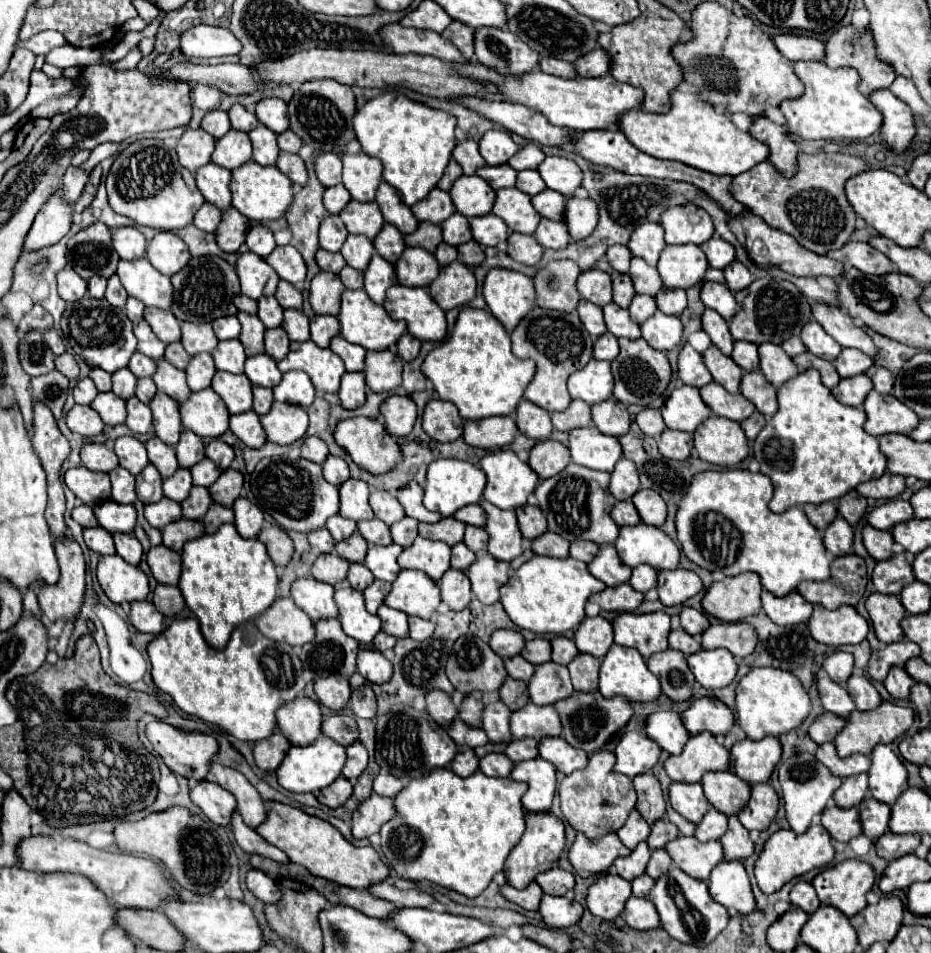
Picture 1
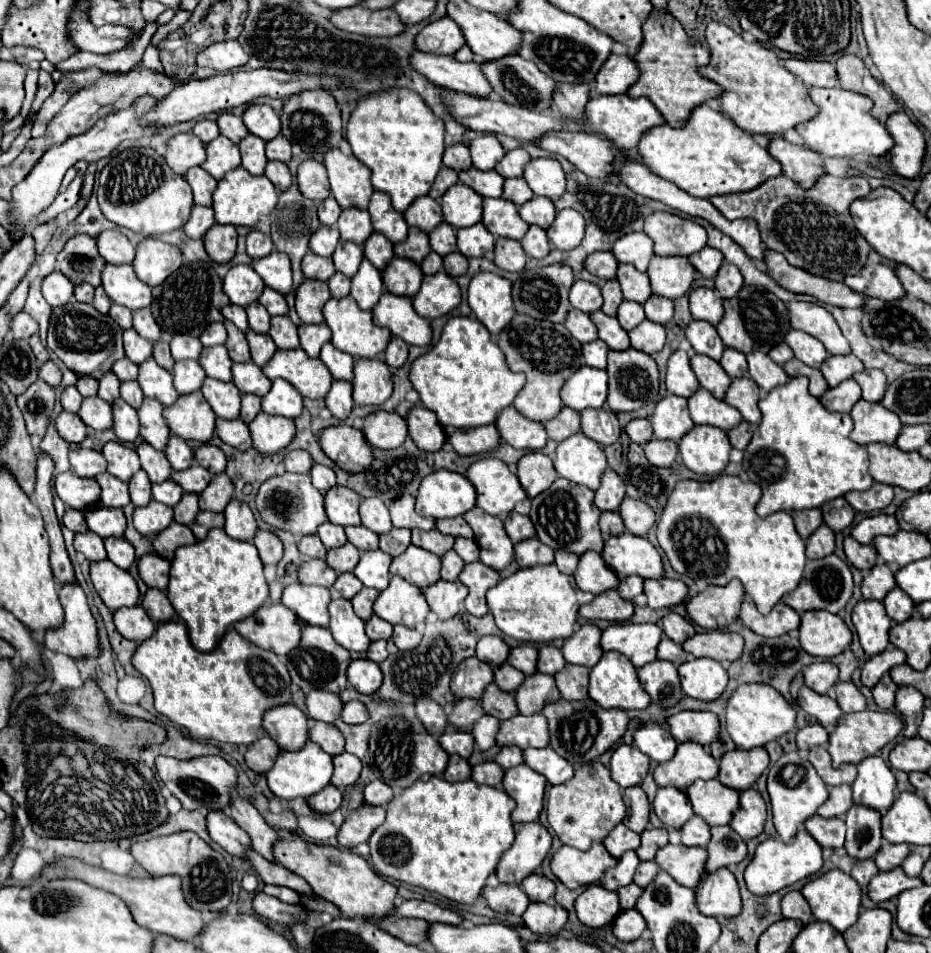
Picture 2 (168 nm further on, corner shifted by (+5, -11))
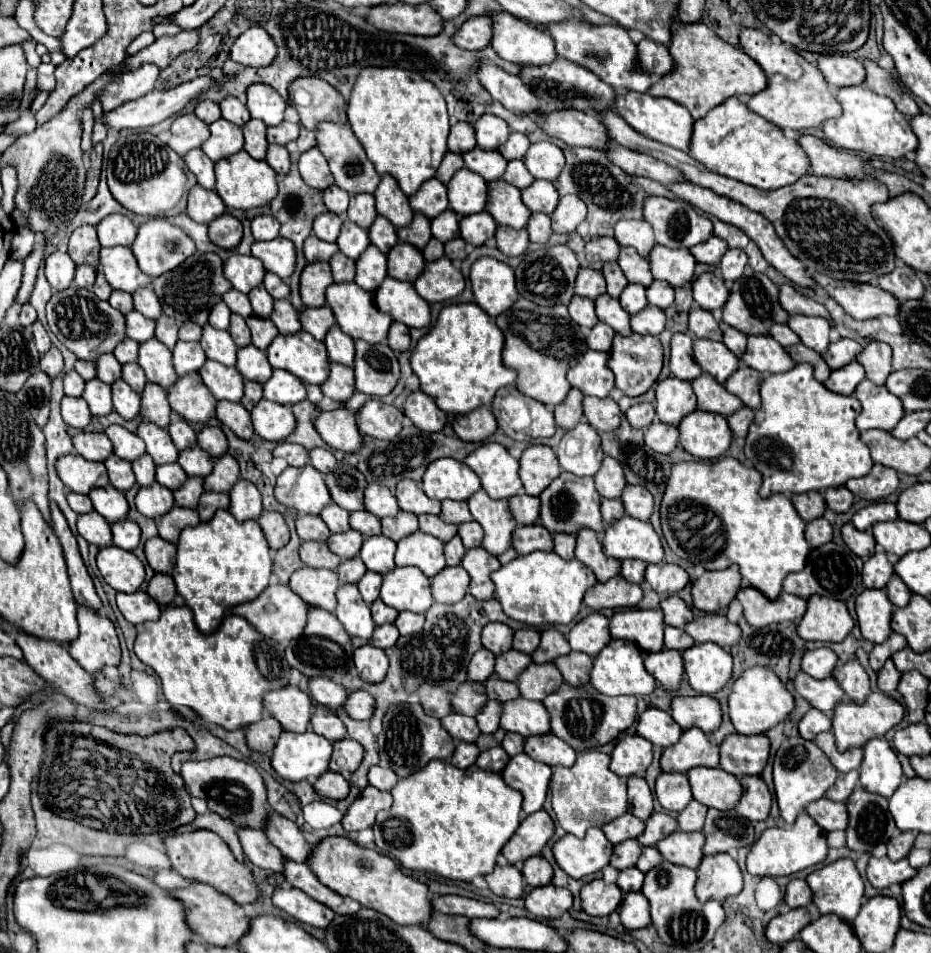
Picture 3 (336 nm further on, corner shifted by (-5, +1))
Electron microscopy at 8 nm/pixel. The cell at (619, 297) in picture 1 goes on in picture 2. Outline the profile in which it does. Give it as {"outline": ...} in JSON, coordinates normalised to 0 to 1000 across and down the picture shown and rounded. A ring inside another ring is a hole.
{"outline":[[[662,293],[651,295],[651,297],[647,299],[647,310],[649,310],[649,320],[647,320],[647,326],[649,326],[651,331],[662,331],[664,320],[670,316],[664,295],[662,295]]]}

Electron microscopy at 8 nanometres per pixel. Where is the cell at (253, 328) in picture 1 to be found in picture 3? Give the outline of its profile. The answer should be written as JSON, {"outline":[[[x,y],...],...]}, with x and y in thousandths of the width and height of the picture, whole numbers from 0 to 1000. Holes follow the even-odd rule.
{"outline":[[[249,328],[249,333],[247,333],[247,345],[245,347],[247,347],[247,352],[256,364],[264,364],[271,360],[269,345],[264,343],[264,335],[256,333],[253,328]]]}

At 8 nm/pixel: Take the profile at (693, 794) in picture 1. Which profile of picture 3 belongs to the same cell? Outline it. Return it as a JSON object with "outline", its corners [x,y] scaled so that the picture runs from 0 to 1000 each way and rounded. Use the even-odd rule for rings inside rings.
{"outline":[[[711,811],[705,817],[705,836],[715,851],[733,851],[743,841],[743,830],[735,811]]]}

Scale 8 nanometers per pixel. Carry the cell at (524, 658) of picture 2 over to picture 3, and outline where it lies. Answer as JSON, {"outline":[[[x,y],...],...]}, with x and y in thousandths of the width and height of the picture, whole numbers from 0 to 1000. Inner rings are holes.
{"outline":[[[559,660],[552,664],[552,681],[561,683],[565,687],[571,687],[574,681],[578,681],[580,675],[580,664],[576,660]]]}

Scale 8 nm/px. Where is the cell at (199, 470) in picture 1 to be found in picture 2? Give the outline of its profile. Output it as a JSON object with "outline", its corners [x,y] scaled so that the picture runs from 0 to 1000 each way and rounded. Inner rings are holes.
{"outline":[[[215,488],[202,490],[202,494],[187,494],[185,505],[189,505],[200,517],[217,517],[219,511],[226,507],[228,498],[223,492]]]}

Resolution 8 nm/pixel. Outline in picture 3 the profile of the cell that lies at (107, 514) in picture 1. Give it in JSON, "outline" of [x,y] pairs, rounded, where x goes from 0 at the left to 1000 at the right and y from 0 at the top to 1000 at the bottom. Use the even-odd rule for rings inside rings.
{"outline":[[[114,509],[107,513],[97,515],[97,524],[101,530],[101,536],[105,536],[116,549],[125,549],[137,542],[137,526],[133,517],[127,513]]]}

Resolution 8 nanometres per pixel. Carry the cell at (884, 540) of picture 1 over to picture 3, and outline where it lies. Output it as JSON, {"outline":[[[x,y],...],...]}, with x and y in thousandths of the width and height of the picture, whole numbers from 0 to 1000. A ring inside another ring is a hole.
{"outline":[[[909,549],[904,553],[904,563],[907,570],[926,587],[932,587],[934,582],[939,582],[941,576],[941,566],[934,557],[922,557],[915,549]]]}

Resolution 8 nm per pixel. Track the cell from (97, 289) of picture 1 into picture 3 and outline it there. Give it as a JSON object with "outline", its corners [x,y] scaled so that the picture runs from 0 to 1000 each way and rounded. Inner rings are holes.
{"outline":[[[86,278],[86,280],[82,282],[79,295],[82,295],[84,301],[99,303],[99,301],[101,301],[101,295],[103,295],[103,282],[101,282],[101,280],[95,280],[95,278]]]}

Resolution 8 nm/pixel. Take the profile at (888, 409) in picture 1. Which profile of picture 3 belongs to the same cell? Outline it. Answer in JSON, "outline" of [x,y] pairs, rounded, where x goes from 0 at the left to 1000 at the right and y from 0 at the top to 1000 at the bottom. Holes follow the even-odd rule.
{"outline":[[[932,398],[922,404],[919,417],[926,423],[926,431],[919,438],[919,448],[924,452],[958,452],[965,446],[965,440],[969,440],[971,435],[969,423],[962,419],[962,414],[956,414],[952,406],[943,406]]]}

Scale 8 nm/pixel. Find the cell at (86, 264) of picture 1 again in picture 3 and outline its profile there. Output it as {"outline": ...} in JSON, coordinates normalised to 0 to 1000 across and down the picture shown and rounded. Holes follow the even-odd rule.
{"outline":[[[88,236],[88,238],[79,240],[79,244],[75,247],[75,255],[73,255],[73,268],[77,270],[77,274],[82,278],[105,280],[107,278],[107,274],[105,274],[107,255],[105,255],[103,238]]]}

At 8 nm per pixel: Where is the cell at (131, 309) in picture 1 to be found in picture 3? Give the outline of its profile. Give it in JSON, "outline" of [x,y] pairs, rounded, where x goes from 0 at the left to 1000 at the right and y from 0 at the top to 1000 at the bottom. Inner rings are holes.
{"outline":[[[120,305],[120,310],[118,310],[116,318],[118,318],[122,324],[131,326],[133,331],[135,331],[135,328],[140,328],[140,326],[144,324],[142,310],[140,310],[140,307],[135,307],[135,305]]]}

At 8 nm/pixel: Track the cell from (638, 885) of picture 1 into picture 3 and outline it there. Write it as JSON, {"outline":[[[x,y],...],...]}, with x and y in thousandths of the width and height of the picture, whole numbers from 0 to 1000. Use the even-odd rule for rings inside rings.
{"outline":[[[683,910],[672,912],[672,914],[666,914],[666,920],[664,920],[664,924],[662,924],[662,929],[664,929],[670,937],[687,935],[690,927],[692,927],[692,916],[685,914]]]}

